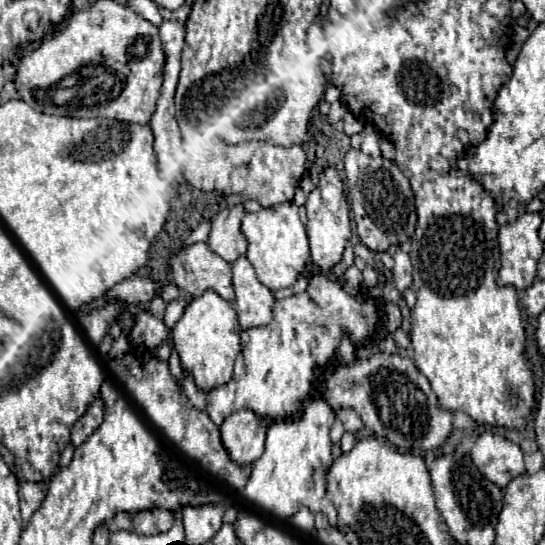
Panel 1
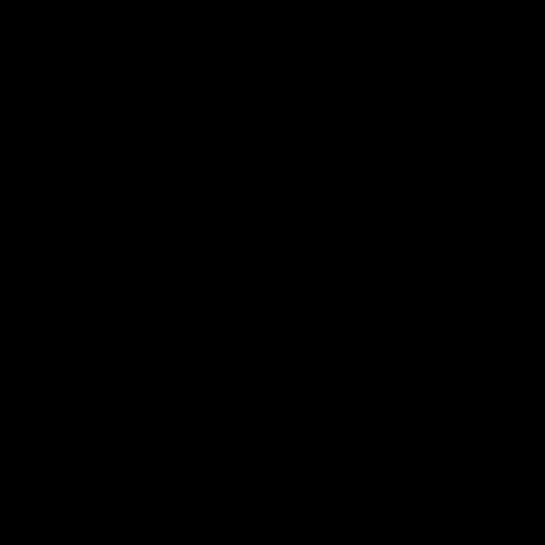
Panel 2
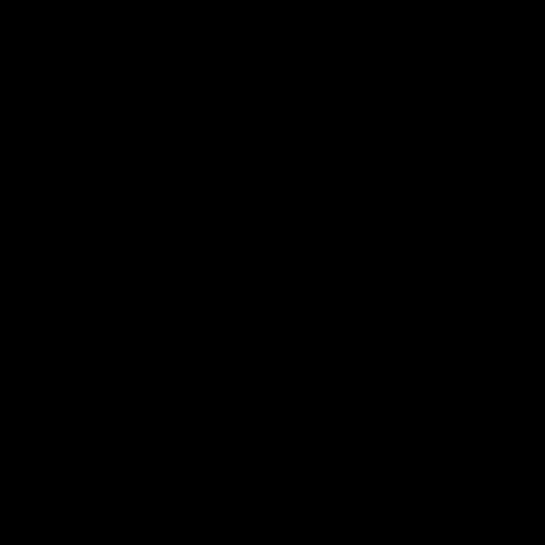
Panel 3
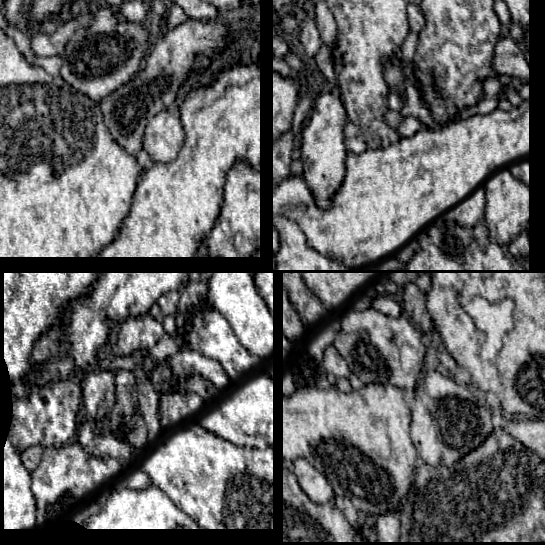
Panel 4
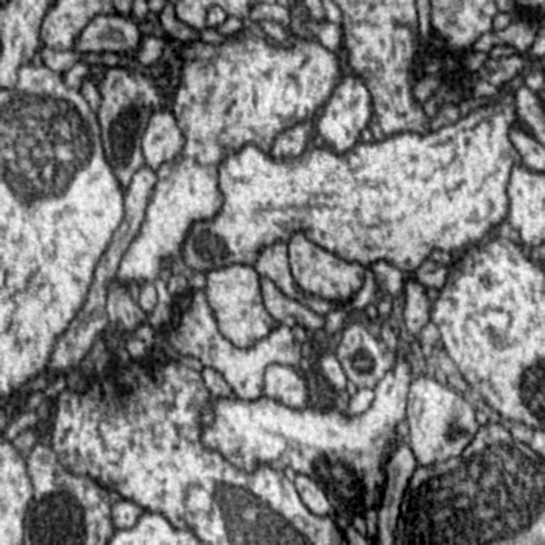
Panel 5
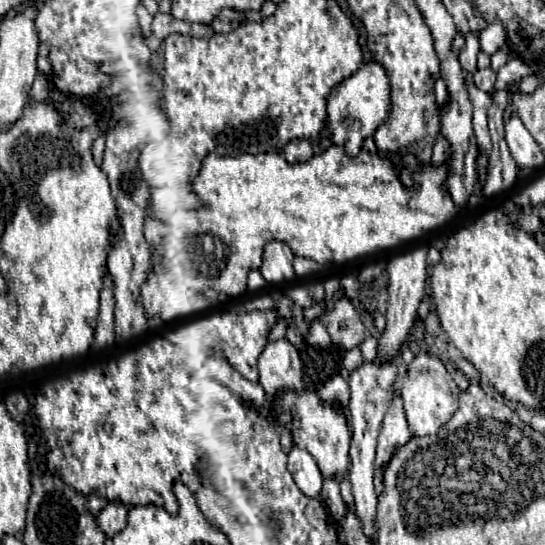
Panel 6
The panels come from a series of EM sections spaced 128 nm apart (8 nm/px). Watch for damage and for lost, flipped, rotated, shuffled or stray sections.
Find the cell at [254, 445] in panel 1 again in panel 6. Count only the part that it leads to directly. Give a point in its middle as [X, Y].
[280, 366]

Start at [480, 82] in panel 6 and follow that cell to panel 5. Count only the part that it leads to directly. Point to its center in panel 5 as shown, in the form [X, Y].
[495, 71]

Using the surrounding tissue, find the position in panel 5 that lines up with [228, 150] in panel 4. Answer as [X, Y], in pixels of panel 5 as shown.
[234, 156]

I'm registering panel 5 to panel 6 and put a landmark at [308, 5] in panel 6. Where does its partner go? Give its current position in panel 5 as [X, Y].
[305, 1]

